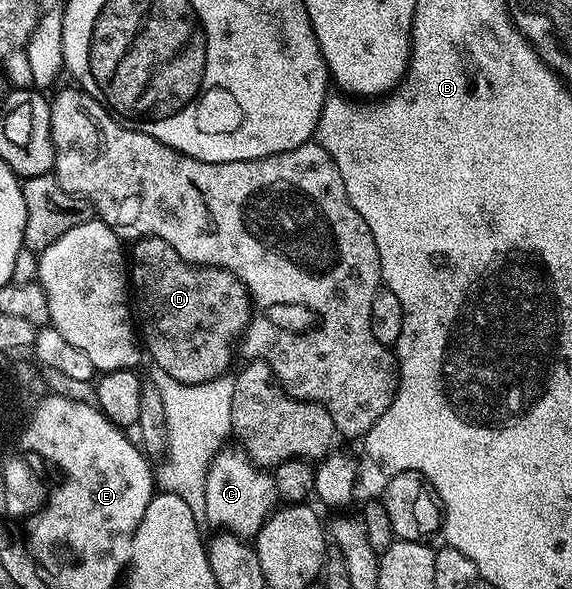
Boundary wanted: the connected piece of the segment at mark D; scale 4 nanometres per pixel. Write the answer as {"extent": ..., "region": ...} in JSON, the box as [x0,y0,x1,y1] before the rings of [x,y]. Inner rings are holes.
{"extent":[129,239,253,383],"region":[[[141,239],[132,247],[135,248],[129,251],[129,287],[137,304],[141,343],[146,354],[147,351],[151,354],[156,368],[182,383],[204,383],[224,374],[231,363],[231,345],[234,341],[236,344],[237,338],[252,322],[253,304],[246,285],[222,267],[200,267],[186,263],[173,245],[160,239]]]}

